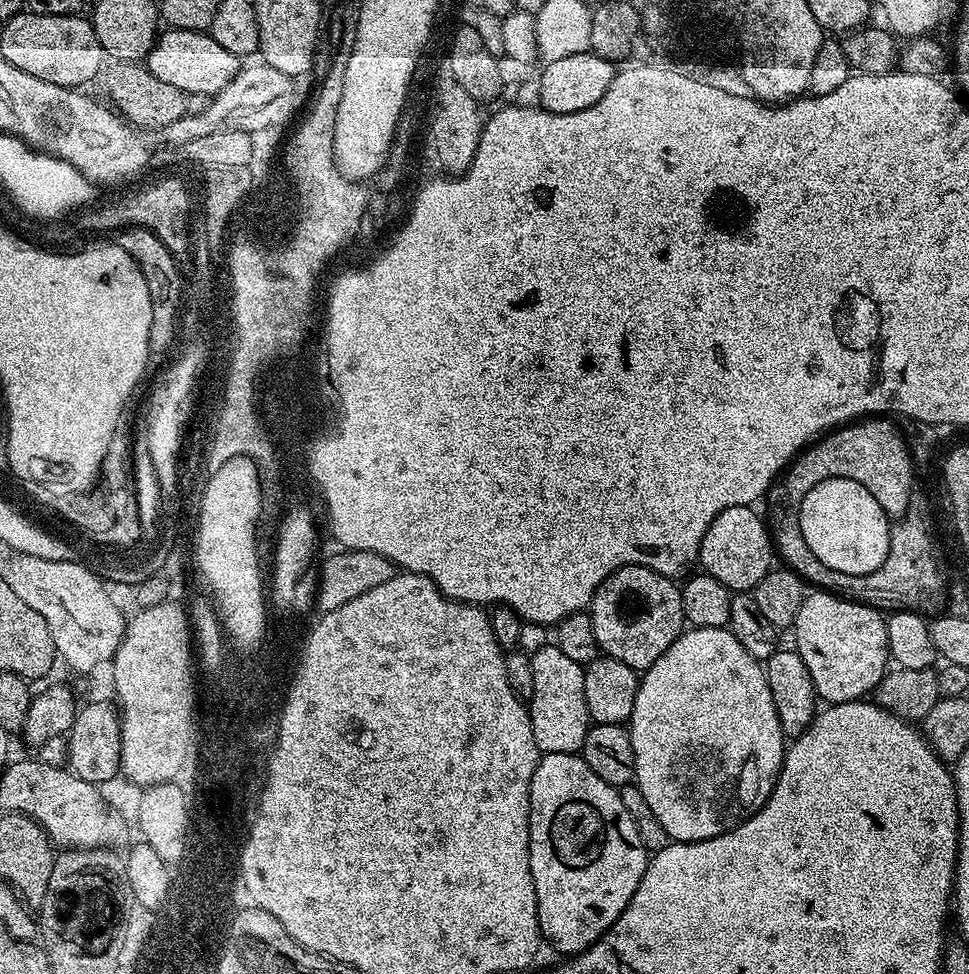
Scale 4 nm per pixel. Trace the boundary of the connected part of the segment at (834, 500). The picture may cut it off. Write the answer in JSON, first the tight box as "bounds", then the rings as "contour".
{"bounds":[800,478,890,576],"contour":[[[850,478],[818,482],[818,486],[802,498],[800,533],[820,564],[830,566],[830,570],[838,570],[844,576],[861,576],[878,570],[878,566],[886,562],[890,550],[887,514],[878,506],[878,498],[874,498],[871,488]]]}

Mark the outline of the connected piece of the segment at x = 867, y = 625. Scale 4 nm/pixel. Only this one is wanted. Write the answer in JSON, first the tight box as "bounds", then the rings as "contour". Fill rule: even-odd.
{"bounds":[794,590,890,704],"contour":[[[827,590],[813,593],[813,596],[805,595],[802,610],[798,610],[794,650],[806,662],[806,670],[810,670],[817,697],[828,704],[845,704],[867,697],[890,664],[887,619],[867,602],[857,602]]]}

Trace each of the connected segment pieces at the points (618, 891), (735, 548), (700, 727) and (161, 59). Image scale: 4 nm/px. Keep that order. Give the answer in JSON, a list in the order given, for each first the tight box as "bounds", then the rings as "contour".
[{"bounds":[528,752,650,958],"contour":[[[567,752],[541,755],[534,770],[534,778],[528,791],[528,853],[530,874],[536,895],[536,917],[540,935],[556,952],[565,952],[571,958],[578,952],[585,952],[591,944],[602,938],[602,934],[626,910],[642,874],[646,870],[650,853],[638,838],[638,826],[630,818],[626,806],[622,806],[620,788],[610,782],[602,782],[583,756]]]},{"bounds":[699,504,774,593],"contour":[[[735,504],[718,514],[710,522],[710,530],[702,538],[699,567],[707,575],[718,578],[722,586],[733,593],[751,593],[762,582],[762,578],[774,567],[774,545],[765,517],[756,513],[755,507]]]},{"bounds":[630,627,786,844],"contour":[[[689,627],[664,651],[658,662],[643,669],[638,694],[634,698],[630,731],[636,763],[634,783],[642,790],[642,798],[646,798],[650,810],[654,810],[654,818],[662,822],[662,830],[666,830],[669,841],[682,844],[709,840],[730,831],[731,828],[739,828],[743,820],[749,820],[762,805],[767,804],[772,788],[780,775],[786,751],[786,737],[778,722],[778,710],[774,710],[774,694],[770,694],[770,682],[764,673],[764,664],[755,660],[750,650],[746,650],[746,646],[742,646],[742,642],[738,642],[738,638],[734,638],[734,634],[728,628]]]},{"bounds":[146,28,242,97],"contour":[[[168,28],[157,35],[156,44],[146,57],[146,66],[154,78],[170,86],[178,86],[178,90],[187,95],[206,94],[213,97],[238,75],[242,60],[230,54],[230,50],[218,46],[218,42],[214,42],[208,32]]]}]

